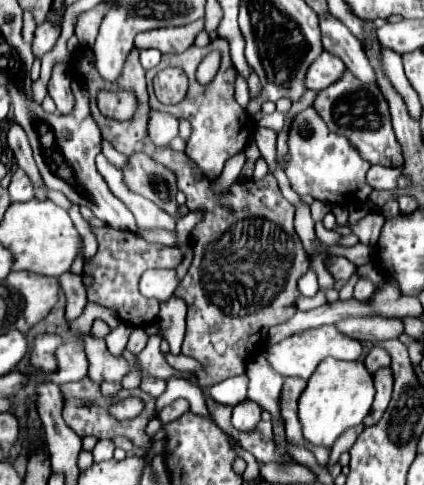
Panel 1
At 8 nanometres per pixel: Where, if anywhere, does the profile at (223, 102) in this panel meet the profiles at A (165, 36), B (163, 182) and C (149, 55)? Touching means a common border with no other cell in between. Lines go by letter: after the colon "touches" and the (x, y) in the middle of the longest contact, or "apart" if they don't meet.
A: touches (179, 53)
B: apart
C: touches (156, 64)

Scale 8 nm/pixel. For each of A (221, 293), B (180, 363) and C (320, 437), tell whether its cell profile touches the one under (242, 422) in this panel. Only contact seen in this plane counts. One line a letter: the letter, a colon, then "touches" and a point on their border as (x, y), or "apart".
A: touches (238, 428)
B: apart
C: apart

